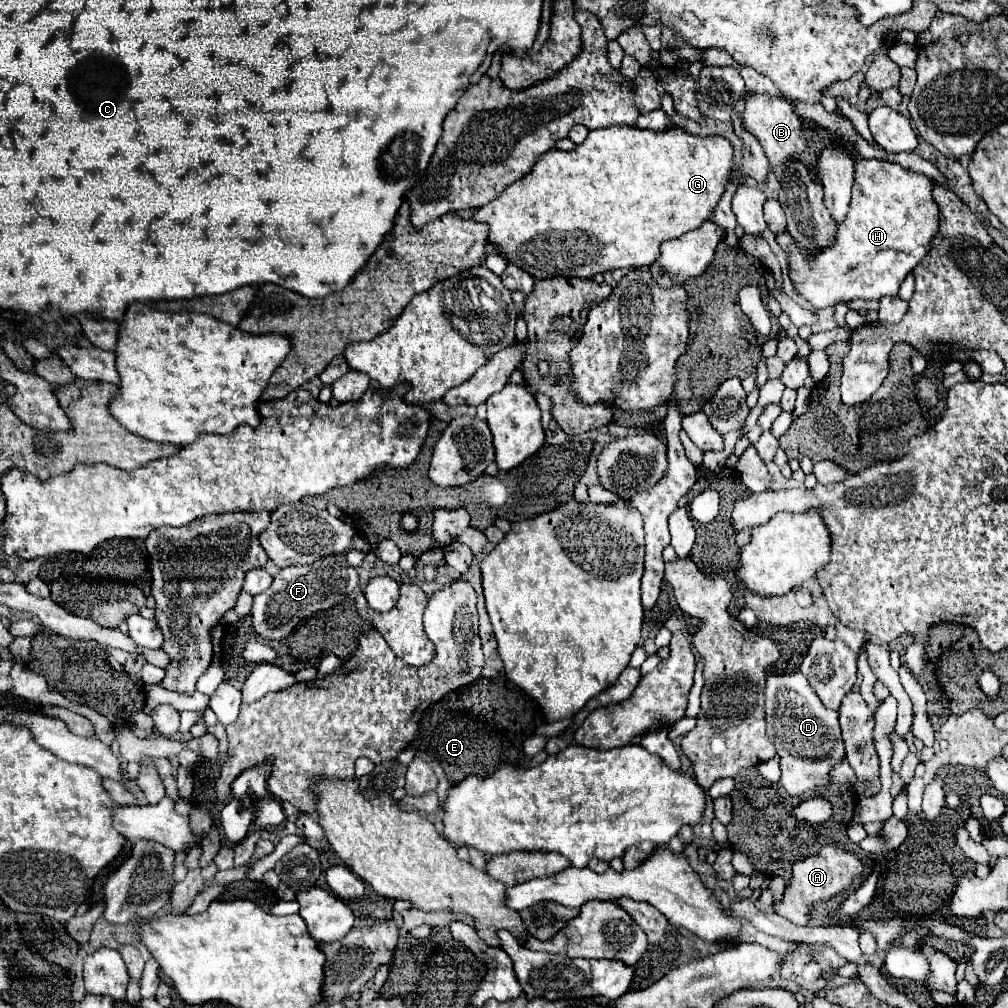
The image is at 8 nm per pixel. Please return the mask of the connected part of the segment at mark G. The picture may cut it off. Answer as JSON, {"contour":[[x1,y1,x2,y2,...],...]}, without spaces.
{"contour":[[614,125,590,131,584,143,572,151,552,149,544,153,526,177,508,185,494,201,474,209,472,221,490,225,488,253,496,251,534,279,556,275,592,279,596,273,614,269,650,267,660,257,660,243,710,219,730,181,732,167,732,145,722,137,696,137,680,127,656,133]]}

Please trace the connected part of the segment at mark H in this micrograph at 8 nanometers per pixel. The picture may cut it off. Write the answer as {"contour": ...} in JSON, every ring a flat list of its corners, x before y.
{"contour":[[858,159,856,161,856,181,852,189,852,203,844,223,838,225,836,245,816,253,812,259,804,259,796,249,788,233,780,233,776,243,790,255,790,277,800,295,810,299,816,309,824,309,834,303,850,303,854,299,882,299,886,295,898,295,900,283,906,275,928,255,930,241,938,231,938,207,932,197,934,179,908,171,898,163,880,159]]}

